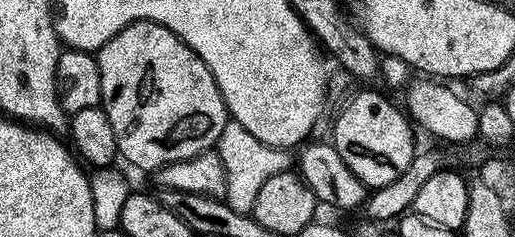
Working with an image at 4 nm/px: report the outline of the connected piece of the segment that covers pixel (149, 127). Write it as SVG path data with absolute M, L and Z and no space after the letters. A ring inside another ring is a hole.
M158 21L133 22L130 26L125 26L119 34L107 40L107 42L96 51L96 57L98 59L98 67L100 68L101 108L108 116L108 124L112 124L112 132L116 132L116 144L118 145L119 155L121 155L123 159L126 157L132 165L139 166L142 170L157 172L164 166L171 166L174 162L183 162L189 158L195 158L203 147L213 147L210 145L212 145L221 134L223 137L223 135L227 133L228 115L226 113L226 105L224 104L224 96L220 96L220 88L216 84L216 80L212 76L208 64L204 64L204 60L200 60L200 56L196 51L192 48L188 48L188 44L184 44L184 40L180 40L180 36L176 36L167 26L160 25Z

